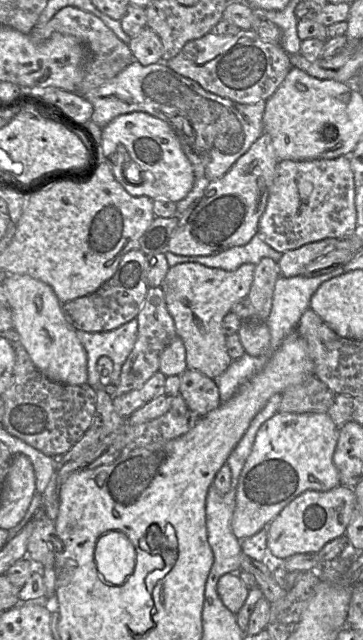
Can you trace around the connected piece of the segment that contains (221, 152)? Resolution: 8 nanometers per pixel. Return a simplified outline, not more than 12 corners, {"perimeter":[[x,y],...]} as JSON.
{"perimeter":[[134,60],[83,96],[101,128],[146,112],[194,171],[182,214],[264,132],[266,101],[206,91]]}

